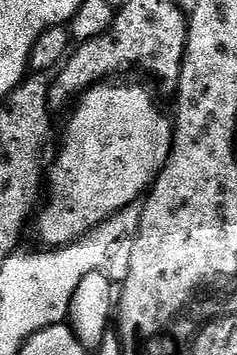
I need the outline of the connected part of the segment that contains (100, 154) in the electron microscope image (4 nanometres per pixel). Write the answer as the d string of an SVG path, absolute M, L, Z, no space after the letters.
M120 81L97 83L75 100L76 108L60 139L60 152L53 163L51 160L46 171L46 198L34 219L36 231L45 248L67 247L75 239L80 239L100 223L106 222L111 215L118 214L123 207L133 206L155 183L172 151L173 120L169 116L167 119L156 108L151 93L142 84L116 82Z

